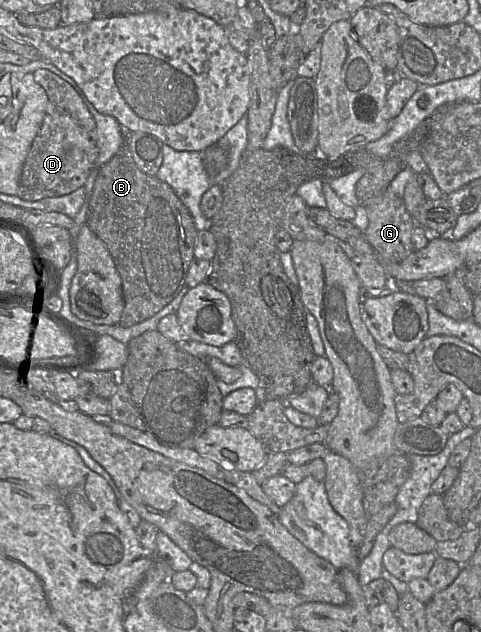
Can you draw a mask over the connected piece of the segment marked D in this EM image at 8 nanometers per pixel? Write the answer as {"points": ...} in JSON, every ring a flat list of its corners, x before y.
{"points":[[36,70,33,76,44,89,48,104,19,181,17,196,26,201,67,195,84,186,100,152,96,122,77,91,48,70]]}

